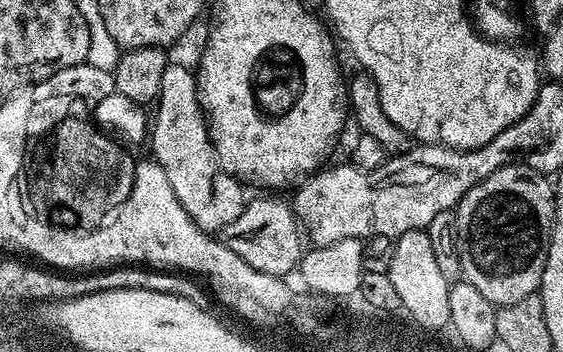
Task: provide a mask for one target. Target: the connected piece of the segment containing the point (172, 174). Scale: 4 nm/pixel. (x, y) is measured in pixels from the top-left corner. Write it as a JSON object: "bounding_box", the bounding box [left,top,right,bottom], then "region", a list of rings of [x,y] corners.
{"bounding_box":[148,63,244,234],"region":[[[167,63],[164,78],[160,78],[160,94],[152,112],[152,127],[148,132],[148,145],[152,158],[168,174],[172,194],[184,206],[186,213],[211,234],[221,233],[240,218],[244,207],[243,185],[220,166],[214,143],[206,126],[206,117],[198,101],[198,77],[182,64]]]}

